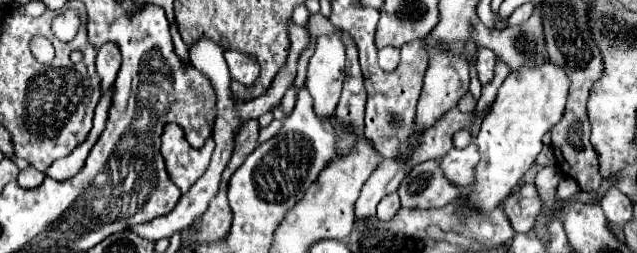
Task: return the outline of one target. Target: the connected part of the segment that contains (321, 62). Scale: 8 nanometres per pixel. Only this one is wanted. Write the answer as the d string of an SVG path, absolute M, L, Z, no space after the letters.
M319 37L315 53L309 61L305 87L313 99L313 109L319 119L331 119L339 103L341 85L345 79L345 47L339 37Z

